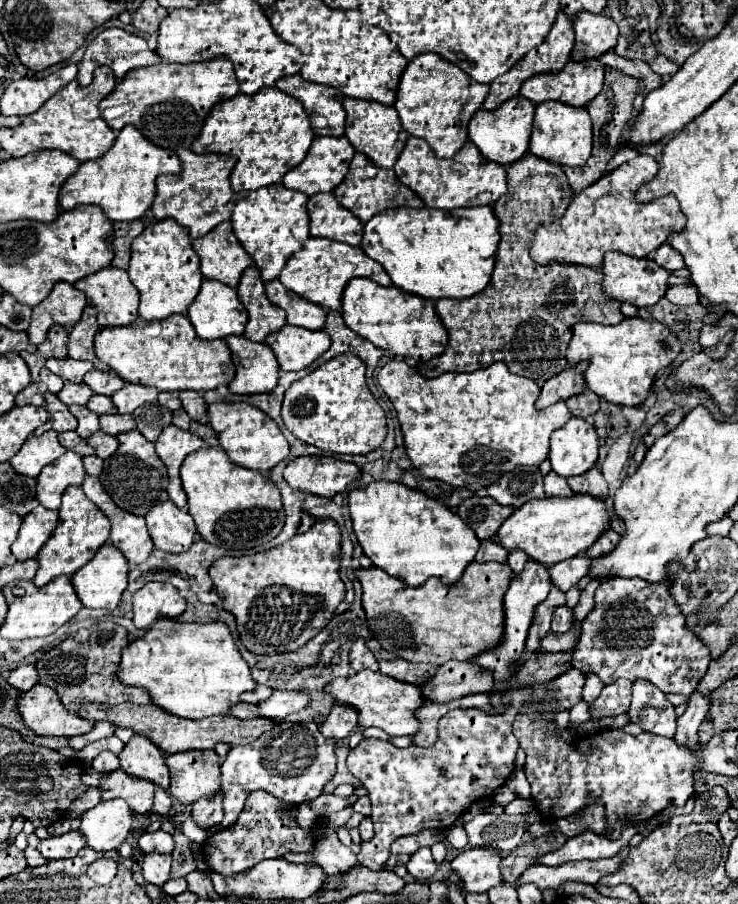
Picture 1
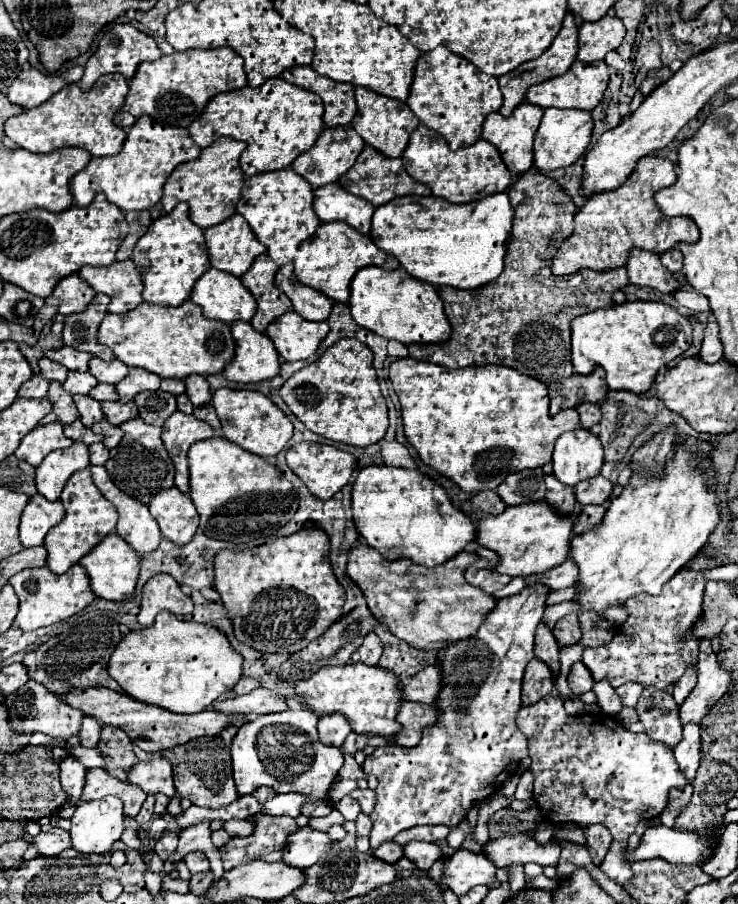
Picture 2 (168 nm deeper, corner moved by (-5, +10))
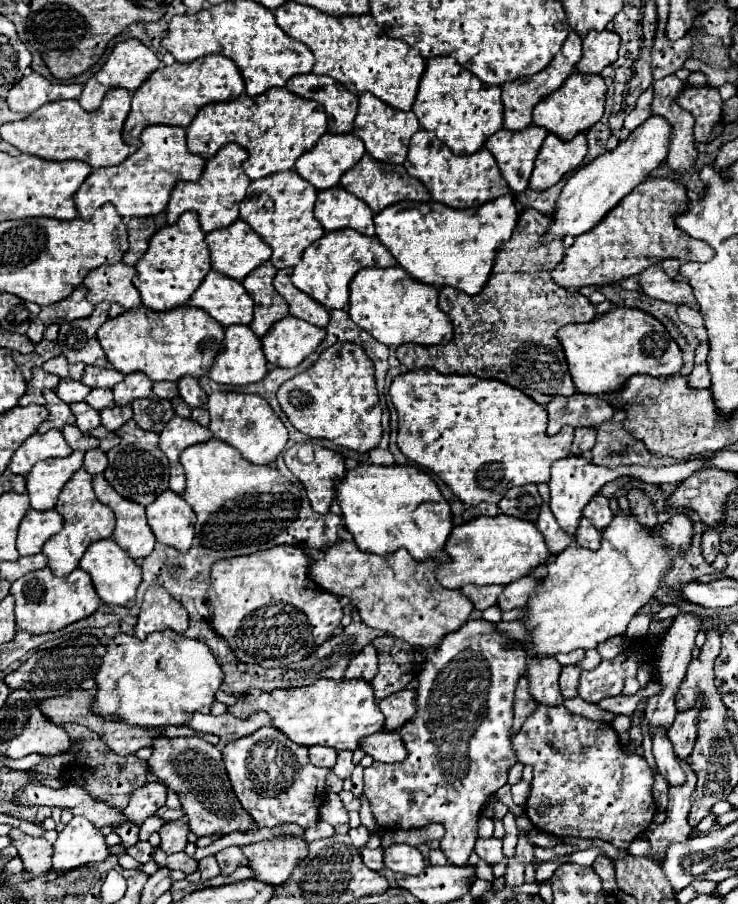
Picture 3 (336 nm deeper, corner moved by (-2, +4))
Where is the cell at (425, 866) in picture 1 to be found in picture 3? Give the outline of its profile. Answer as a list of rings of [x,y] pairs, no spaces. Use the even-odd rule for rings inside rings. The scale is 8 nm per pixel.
[[[391,844],[389,848],[383,848],[383,862],[393,872],[403,874],[419,874],[425,868],[421,852],[409,844]]]

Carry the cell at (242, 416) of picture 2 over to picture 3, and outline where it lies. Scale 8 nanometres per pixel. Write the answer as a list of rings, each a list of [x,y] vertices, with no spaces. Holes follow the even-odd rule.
[[[211,392],[207,400],[207,412],[211,416],[209,430],[213,432],[213,436],[237,448],[245,456],[245,460],[253,464],[273,464],[287,444],[287,428],[275,416],[267,400],[257,394]]]

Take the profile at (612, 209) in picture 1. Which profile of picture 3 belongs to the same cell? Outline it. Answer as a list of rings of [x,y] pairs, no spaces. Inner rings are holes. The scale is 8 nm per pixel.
[[[651,178],[641,182],[593,228],[593,232],[575,238],[573,246],[551,272],[553,282],[563,288],[605,286],[637,276],[665,258],[677,258],[681,262],[711,260],[711,246],[687,236],[675,224],[675,216],[685,212],[687,204],[687,188],[673,178]]]

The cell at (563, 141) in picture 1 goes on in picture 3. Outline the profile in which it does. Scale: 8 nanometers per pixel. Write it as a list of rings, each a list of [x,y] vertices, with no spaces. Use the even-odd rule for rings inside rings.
[[[549,134],[543,142],[543,148],[535,160],[529,188],[543,192],[545,188],[555,186],[567,172],[575,170],[587,154],[585,134],[575,136],[575,140],[563,142]]]

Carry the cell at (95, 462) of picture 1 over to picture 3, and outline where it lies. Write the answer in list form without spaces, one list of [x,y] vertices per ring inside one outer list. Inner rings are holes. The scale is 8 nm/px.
[[[99,448],[85,452],[85,464],[83,464],[83,468],[85,468],[91,476],[103,474],[103,470],[107,468],[107,454],[105,454],[103,450],[99,450]]]

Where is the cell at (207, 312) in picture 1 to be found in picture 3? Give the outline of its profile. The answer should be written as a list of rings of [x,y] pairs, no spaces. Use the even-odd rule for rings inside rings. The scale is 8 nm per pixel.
[[[211,270],[189,298],[189,306],[203,308],[221,326],[249,324],[253,320],[253,300],[241,282]]]

